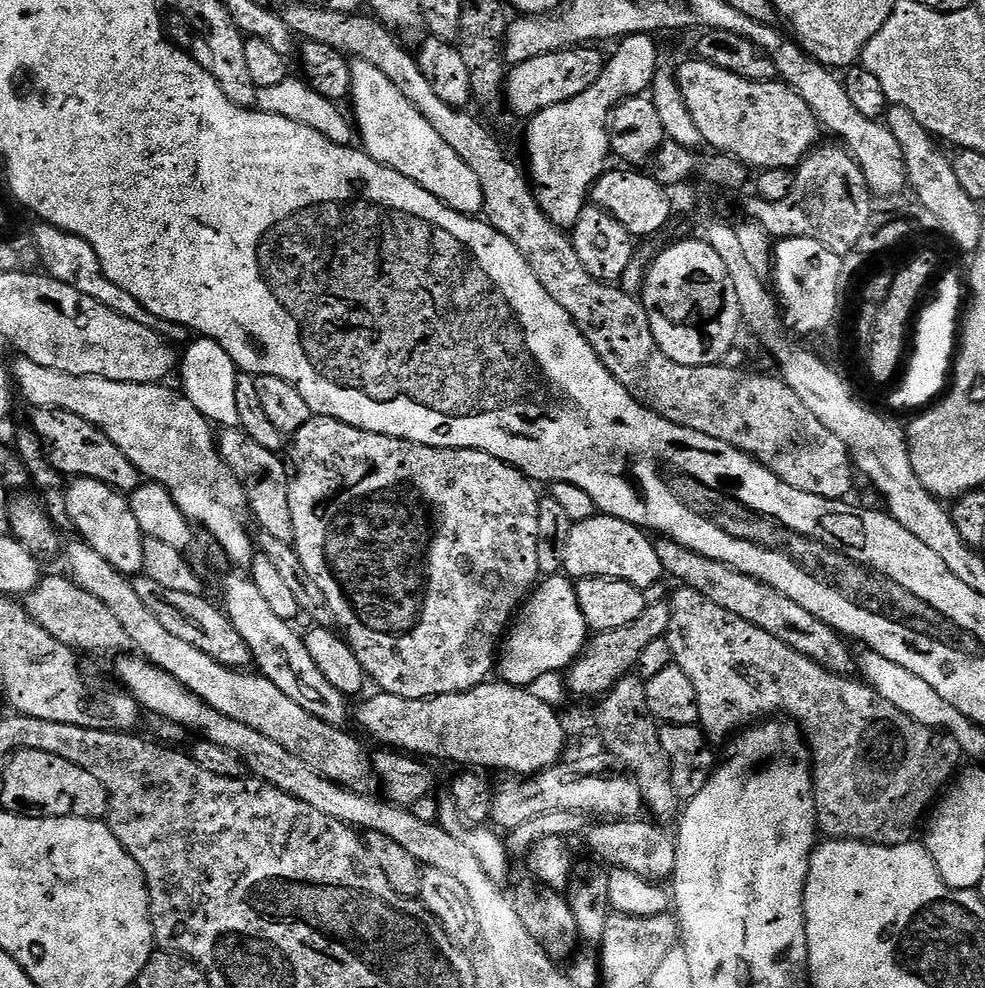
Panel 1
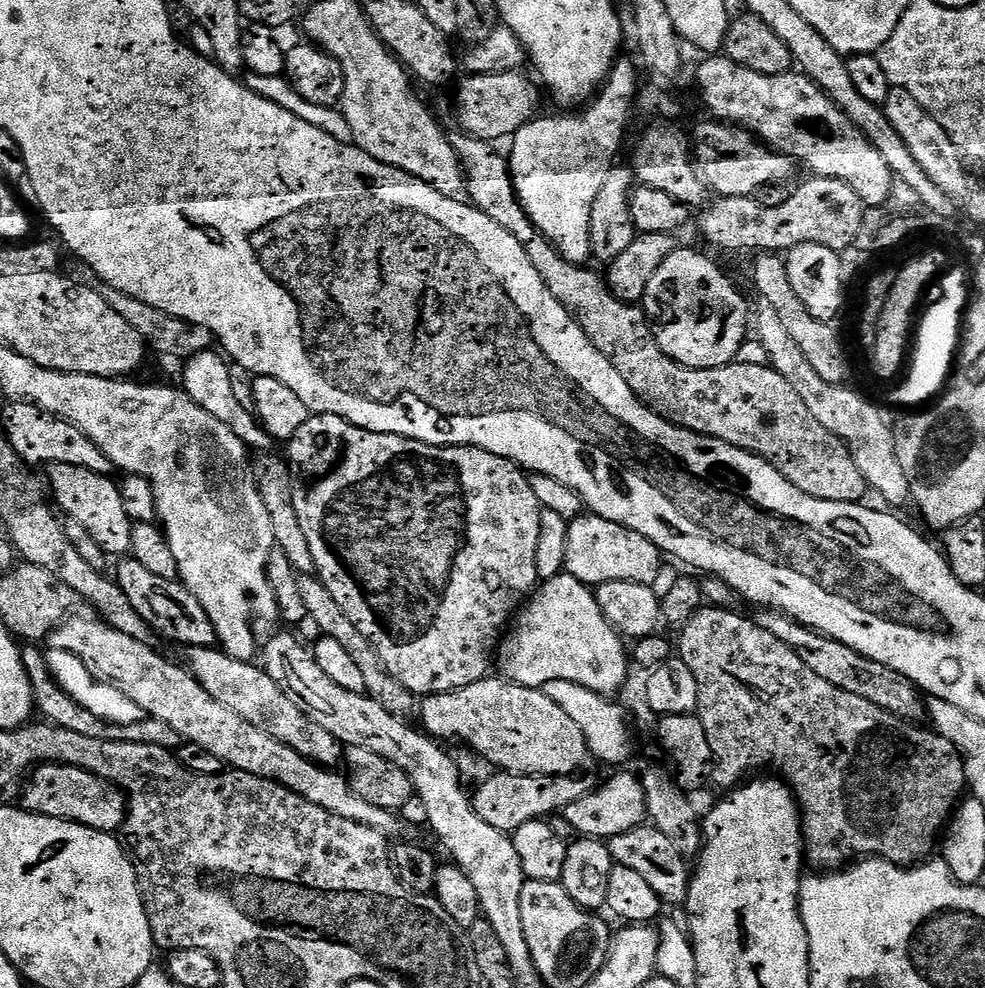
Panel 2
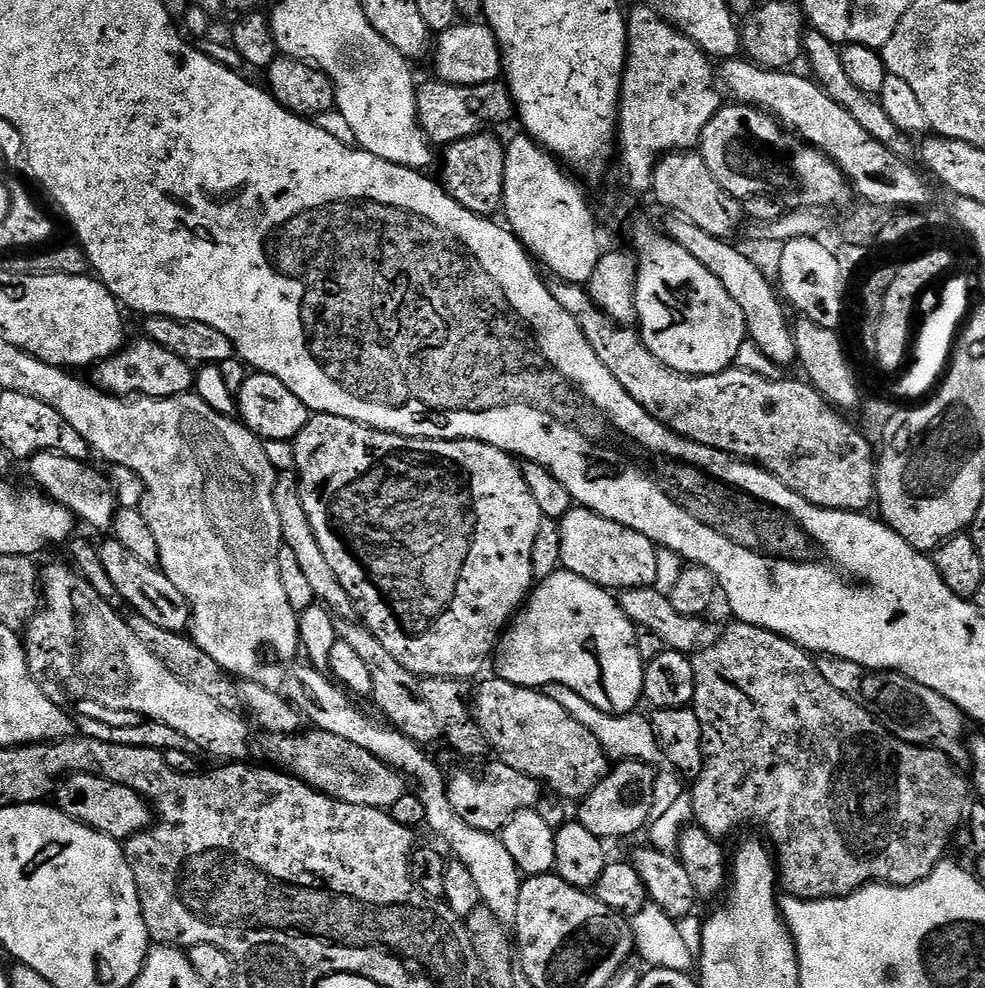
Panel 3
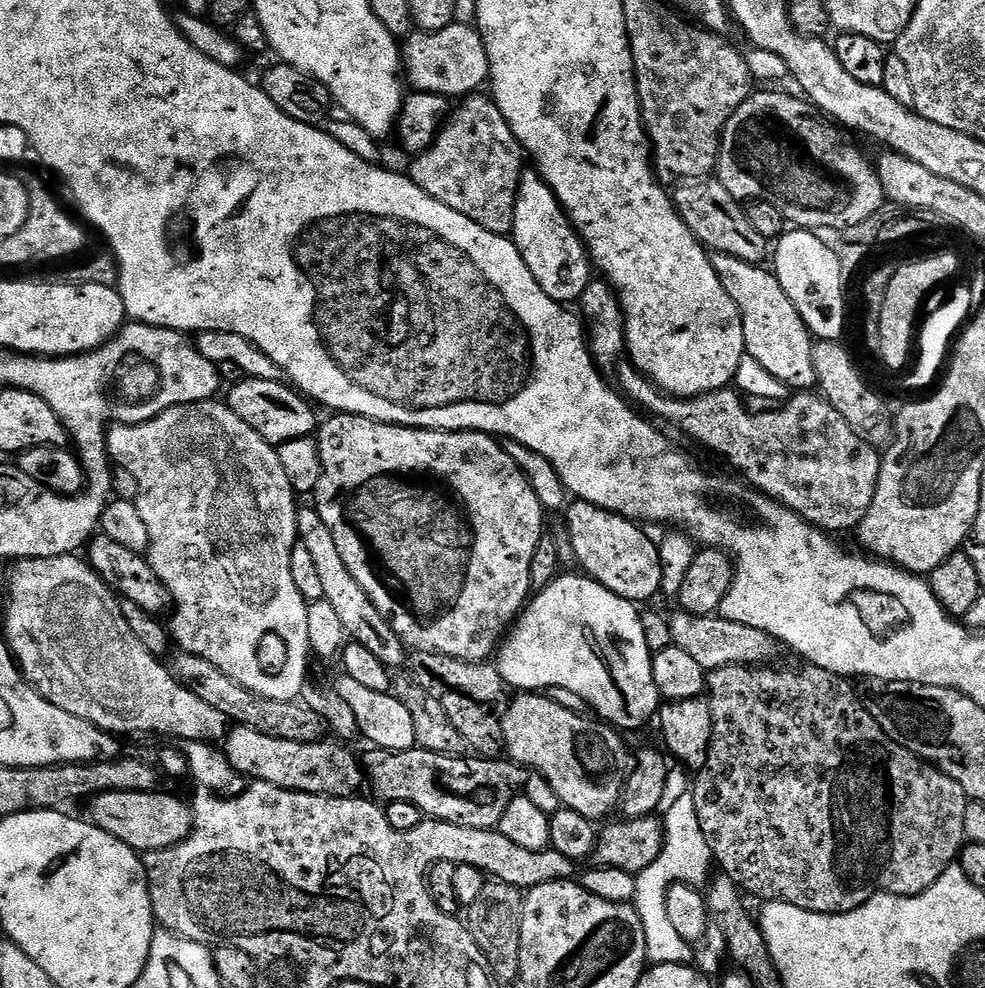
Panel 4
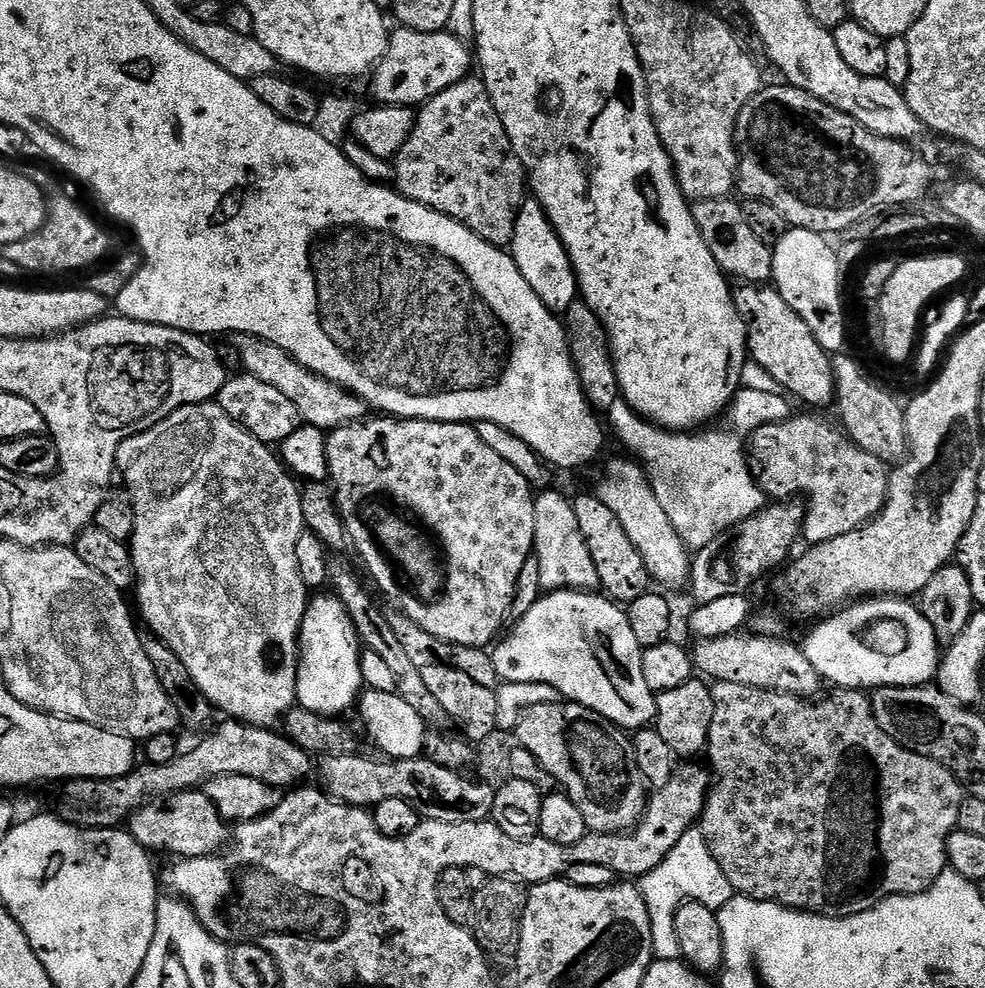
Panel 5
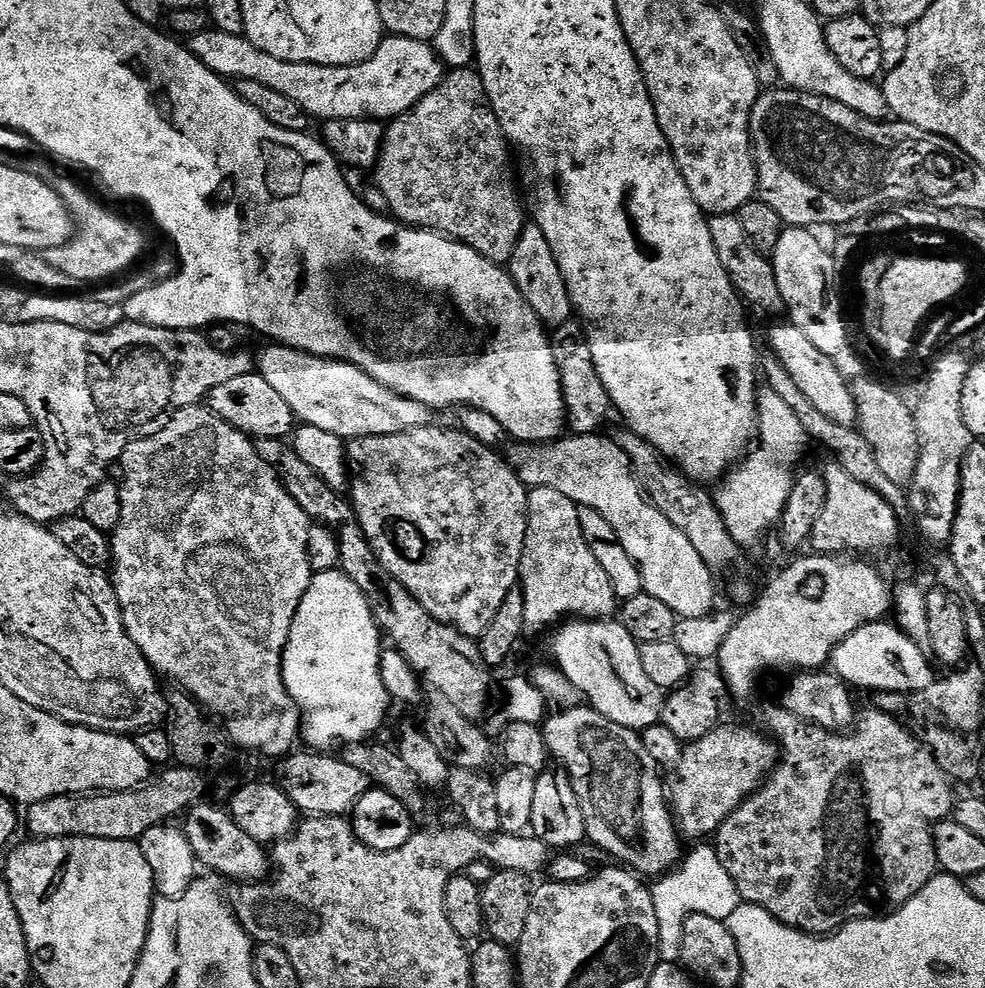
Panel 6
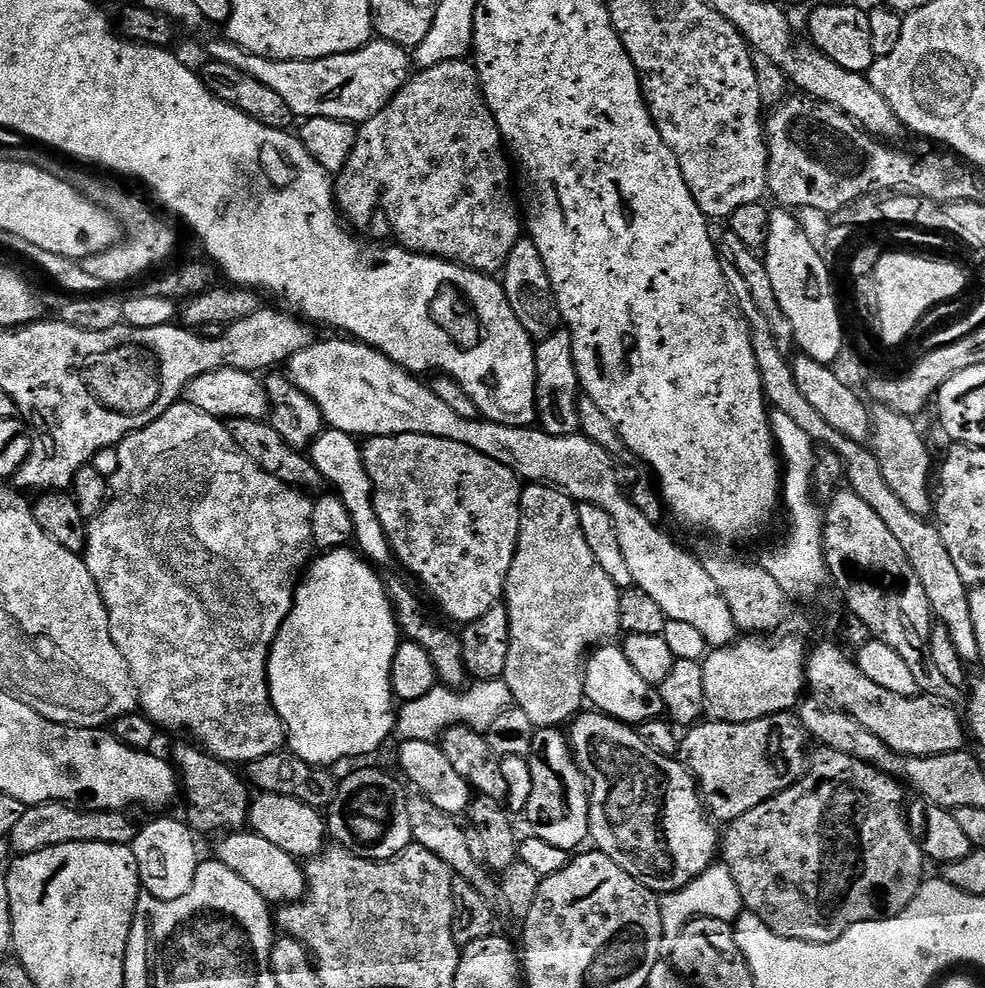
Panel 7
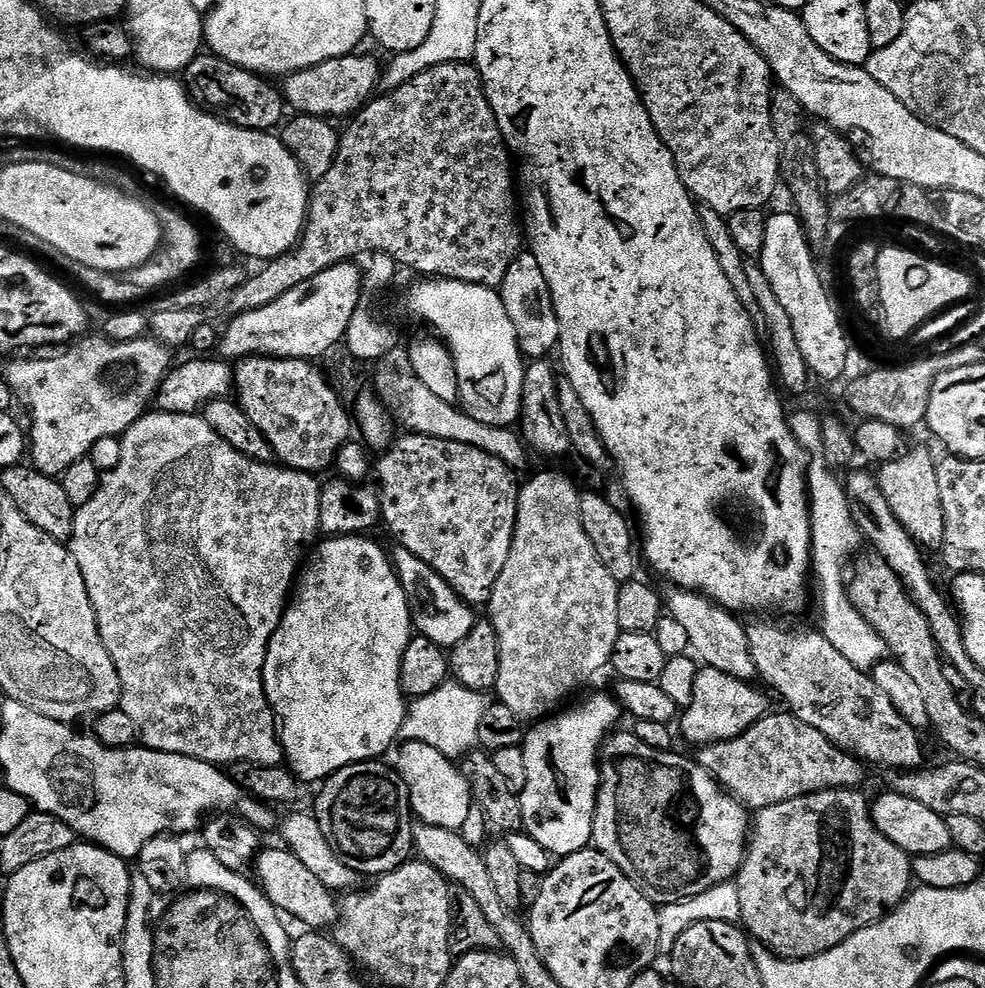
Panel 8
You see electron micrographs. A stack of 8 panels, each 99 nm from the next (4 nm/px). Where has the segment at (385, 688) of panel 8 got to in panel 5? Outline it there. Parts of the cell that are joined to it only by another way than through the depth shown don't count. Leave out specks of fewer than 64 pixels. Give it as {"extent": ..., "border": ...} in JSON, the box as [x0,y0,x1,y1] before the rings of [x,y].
{"extent":[296,594,365,718],"border":[[[316,594],[309,599],[308,609],[306,614],[302,618],[302,626],[300,627],[300,654],[298,657],[298,663],[296,666],[296,698],[299,707],[310,710],[314,714],[319,716],[326,716],[329,718],[340,718],[345,714],[343,712],[348,712],[357,707],[358,701],[361,697],[362,689],[365,687],[364,679],[362,678],[362,666],[360,665],[360,653],[362,651],[362,645],[356,634],[356,627],[351,618],[346,614],[346,610],[342,606],[342,602],[334,594],[327,594],[328,596],[320,596],[324,594]]]}

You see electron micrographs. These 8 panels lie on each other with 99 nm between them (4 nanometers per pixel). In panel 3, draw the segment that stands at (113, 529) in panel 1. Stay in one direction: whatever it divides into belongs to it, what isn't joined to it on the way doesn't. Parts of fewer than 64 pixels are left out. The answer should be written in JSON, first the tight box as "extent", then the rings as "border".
{"extent":[26,452,118,529],"border":[[[40,452],[37,456],[27,461],[26,467],[32,475],[32,480],[37,489],[48,499],[56,501],[64,508],[69,508],[76,515],[77,521],[89,524],[92,528],[111,529],[112,520],[116,517],[118,507],[112,485],[102,471],[91,468],[91,463],[75,460],[57,452]]]}

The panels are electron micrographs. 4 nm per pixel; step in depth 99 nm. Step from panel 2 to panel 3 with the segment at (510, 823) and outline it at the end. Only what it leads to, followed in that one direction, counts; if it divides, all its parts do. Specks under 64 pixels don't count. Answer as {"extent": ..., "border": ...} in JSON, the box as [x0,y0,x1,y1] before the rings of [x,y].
{"extent":[448,758,542,834],"border":[[[496,758],[477,764],[480,764],[477,768],[460,768],[448,776],[450,806],[454,808],[454,814],[466,822],[466,826],[499,834],[514,814],[536,807],[542,795],[542,785],[540,781],[500,763]]]}

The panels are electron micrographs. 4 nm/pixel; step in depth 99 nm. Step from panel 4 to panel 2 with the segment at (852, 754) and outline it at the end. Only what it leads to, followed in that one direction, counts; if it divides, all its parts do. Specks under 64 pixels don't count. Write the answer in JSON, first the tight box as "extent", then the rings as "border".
{"extent":[678,607,968,870],"border":[[[701,607],[679,629],[680,644],[678,640],[678,658],[690,666],[690,674],[694,674],[694,682],[698,682],[698,706],[696,712],[702,722],[702,730],[706,730],[706,742],[710,742],[712,767],[710,769],[711,783],[718,787],[731,790],[741,783],[755,768],[773,768],[775,775],[783,780],[792,790],[796,803],[800,809],[800,826],[804,829],[804,854],[809,865],[813,864],[816,870],[840,870],[853,862],[865,858],[888,860],[892,864],[901,866],[915,866],[927,861],[937,851],[938,841],[945,831],[946,825],[951,821],[953,812],[961,803],[966,792],[968,779],[964,759],[960,752],[950,742],[950,738],[942,738],[942,734],[931,727],[917,726],[915,723],[900,720],[894,714],[882,710],[882,706],[874,706],[874,702],[866,702],[858,694],[849,694],[847,690],[838,690],[824,679],[818,678],[786,642],[778,642],[770,630],[762,630],[755,619],[739,616],[736,610],[727,608]]]}

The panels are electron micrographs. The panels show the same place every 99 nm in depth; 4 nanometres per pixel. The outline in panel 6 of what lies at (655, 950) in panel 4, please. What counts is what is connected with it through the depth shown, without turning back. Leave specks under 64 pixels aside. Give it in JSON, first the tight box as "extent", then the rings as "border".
{"extent":[651,844,742,963],"border":[[[700,844],[693,847],[696,849],[689,855],[687,853],[676,868],[659,877],[651,885],[654,912],[658,919],[660,958],[663,963],[677,963],[679,961],[682,946],[682,930],[684,929],[686,918],[700,913],[704,917],[726,922],[738,905],[742,903],[738,894],[738,888],[734,885],[734,880],[730,878],[730,874],[726,873],[726,868],[722,866],[722,862],[718,861],[715,847],[706,845]]]}

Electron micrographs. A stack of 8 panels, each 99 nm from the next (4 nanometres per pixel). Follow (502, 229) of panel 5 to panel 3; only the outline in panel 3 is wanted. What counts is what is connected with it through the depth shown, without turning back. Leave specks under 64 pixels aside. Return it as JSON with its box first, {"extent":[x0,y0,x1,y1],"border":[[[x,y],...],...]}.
{"extent":[439,132,506,217],"border":[[[480,132],[470,138],[447,145],[444,152],[444,169],[439,179],[442,187],[454,202],[476,216],[495,217],[504,207],[504,171],[506,170],[506,144],[488,132]]]}

